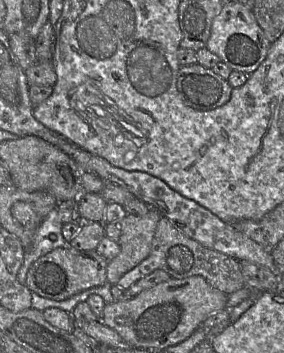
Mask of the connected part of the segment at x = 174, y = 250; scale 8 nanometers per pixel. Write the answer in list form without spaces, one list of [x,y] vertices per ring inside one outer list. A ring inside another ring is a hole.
[[[161,216],[151,245],[149,255],[136,267],[125,273],[116,283],[126,289],[142,277],[155,270],[166,271],[172,278],[181,279],[199,275],[220,291],[231,294],[245,286],[240,262],[224,253],[205,247],[198,241],[187,236],[170,219]]]

